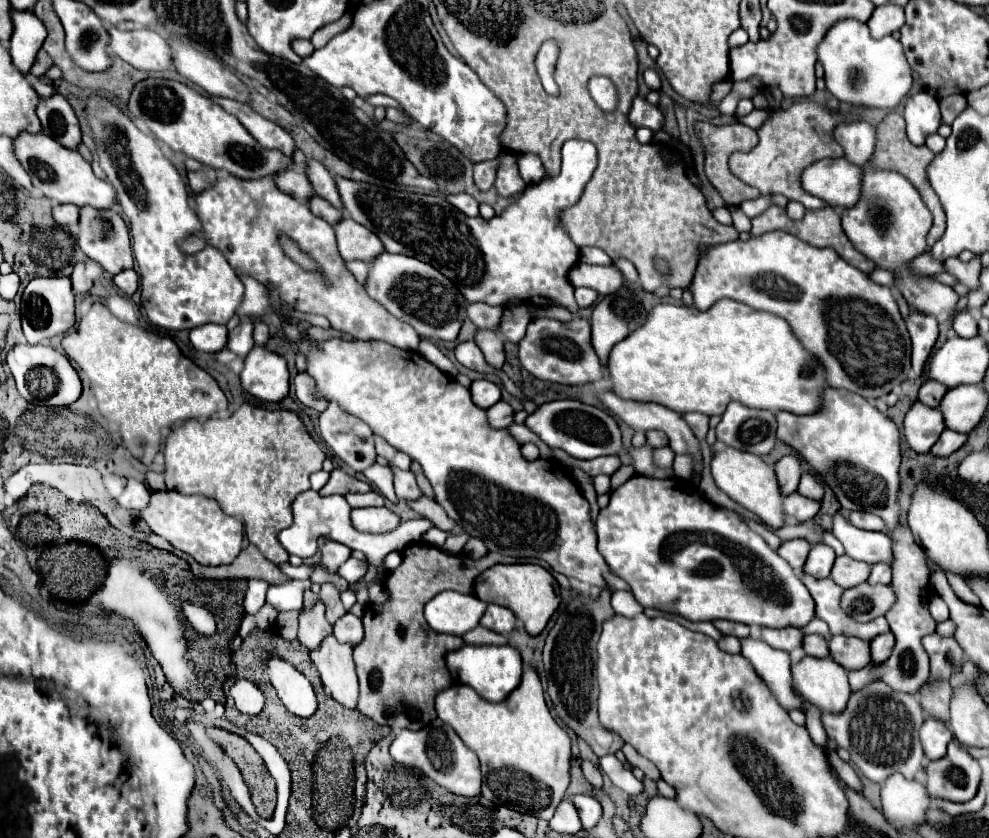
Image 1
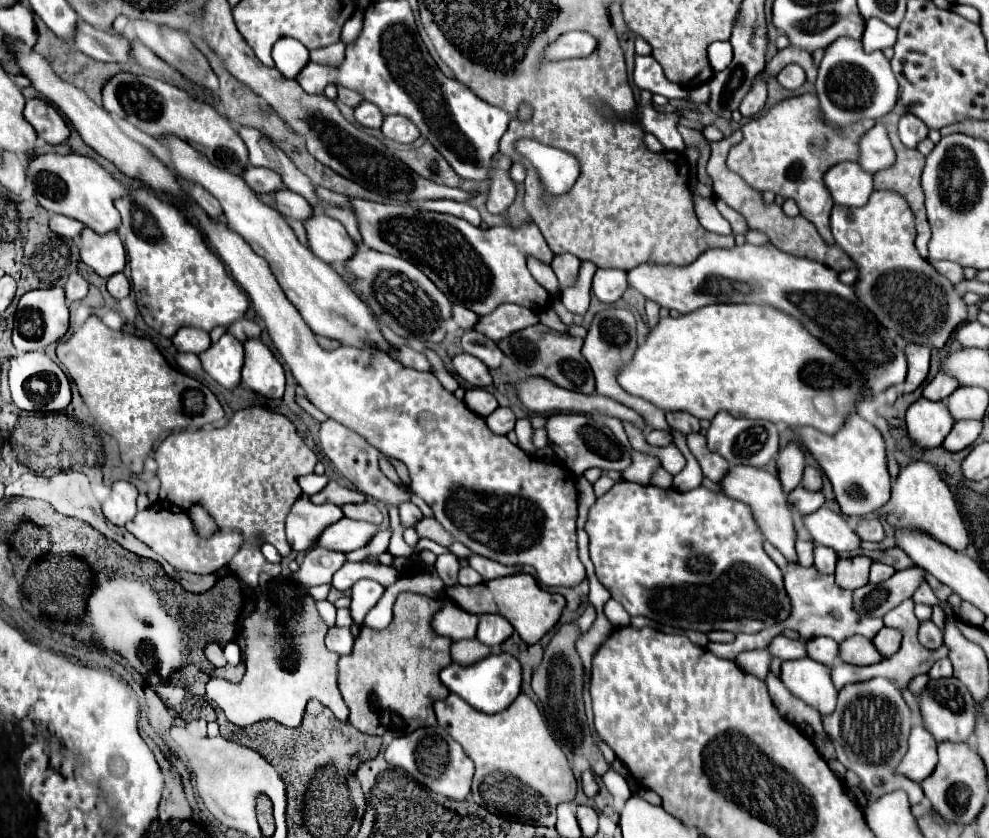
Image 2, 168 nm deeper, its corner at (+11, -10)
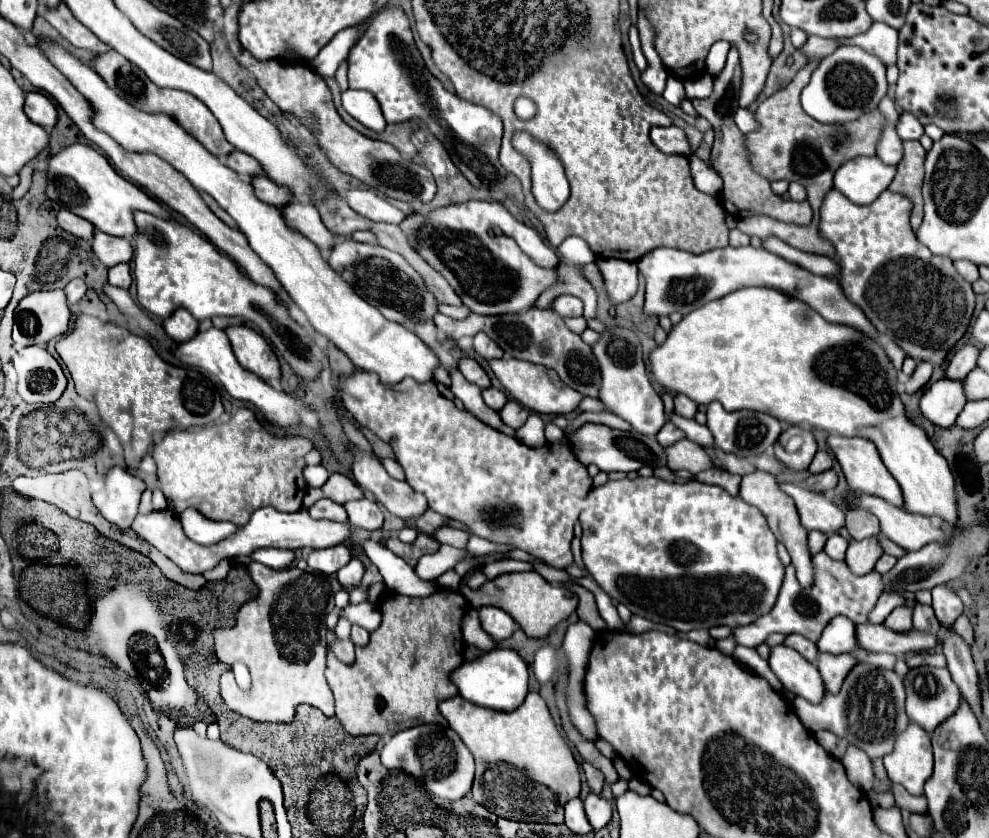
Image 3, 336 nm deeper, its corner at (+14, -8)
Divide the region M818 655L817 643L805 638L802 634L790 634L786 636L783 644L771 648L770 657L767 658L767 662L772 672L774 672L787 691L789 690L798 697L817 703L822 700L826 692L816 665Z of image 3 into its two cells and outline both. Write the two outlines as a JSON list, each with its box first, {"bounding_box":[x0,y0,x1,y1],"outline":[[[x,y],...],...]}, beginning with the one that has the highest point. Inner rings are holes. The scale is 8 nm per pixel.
[{"bounding_box":[783,634,819,663],"outline":[[[790,634],[789,636],[786,636],[783,644],[790,648],[794,648],[796,652],[799,652],[803,658],[806,658],[806,660],[811,663],[817,663],[819,655],[817,643],[805,638],[802,634]]]},{"bounding_box":[767,644,826,703],"outline":[[[785,644],[774,646],[767,662],[787,691],[815,703],[824,697],[826,689],[817,665],[803,658],[794,648]]]}]

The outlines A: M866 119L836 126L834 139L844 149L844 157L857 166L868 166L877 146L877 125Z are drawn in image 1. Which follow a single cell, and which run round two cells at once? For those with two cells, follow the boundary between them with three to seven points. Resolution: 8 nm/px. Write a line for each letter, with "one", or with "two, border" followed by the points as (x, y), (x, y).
A: one

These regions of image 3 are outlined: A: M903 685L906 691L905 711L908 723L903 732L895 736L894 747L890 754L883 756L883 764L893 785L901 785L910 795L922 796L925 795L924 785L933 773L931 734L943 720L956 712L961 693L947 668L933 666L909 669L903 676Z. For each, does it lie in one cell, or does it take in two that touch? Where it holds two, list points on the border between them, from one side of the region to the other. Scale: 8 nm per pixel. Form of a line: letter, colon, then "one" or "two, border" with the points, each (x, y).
A: two, border (908, 721), (914, 721), (930, 735)

